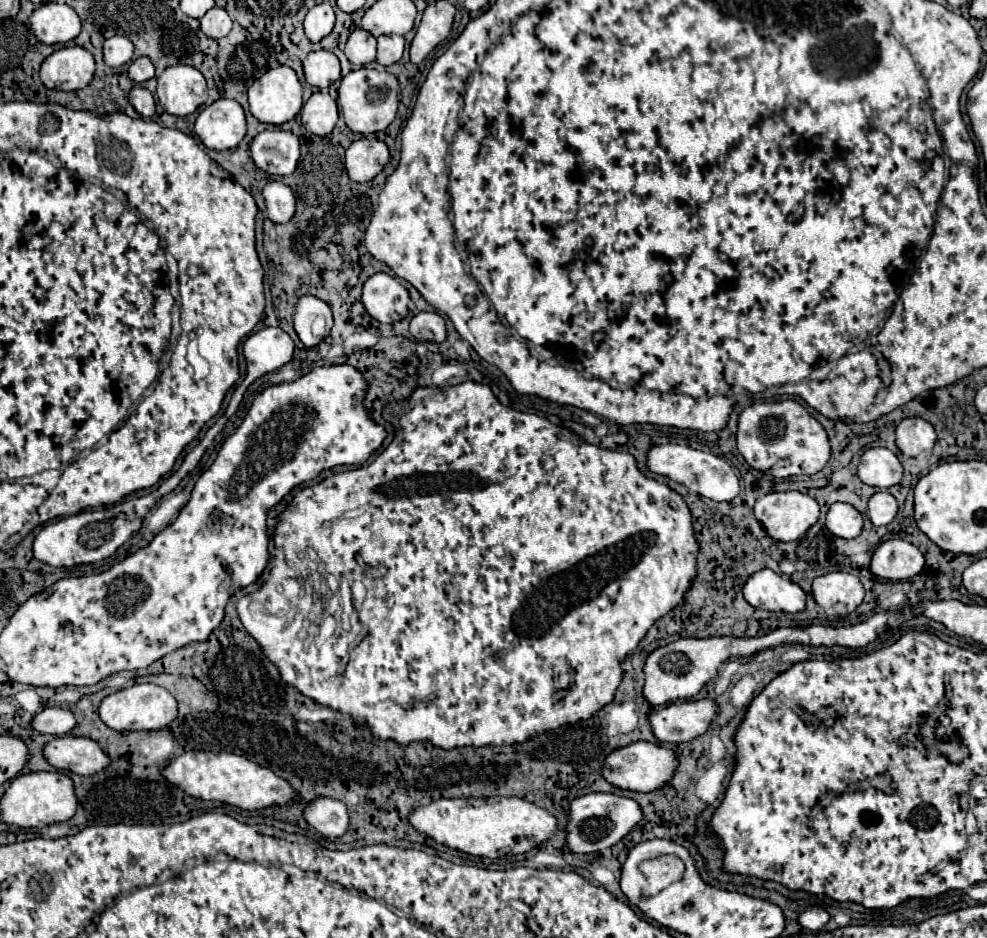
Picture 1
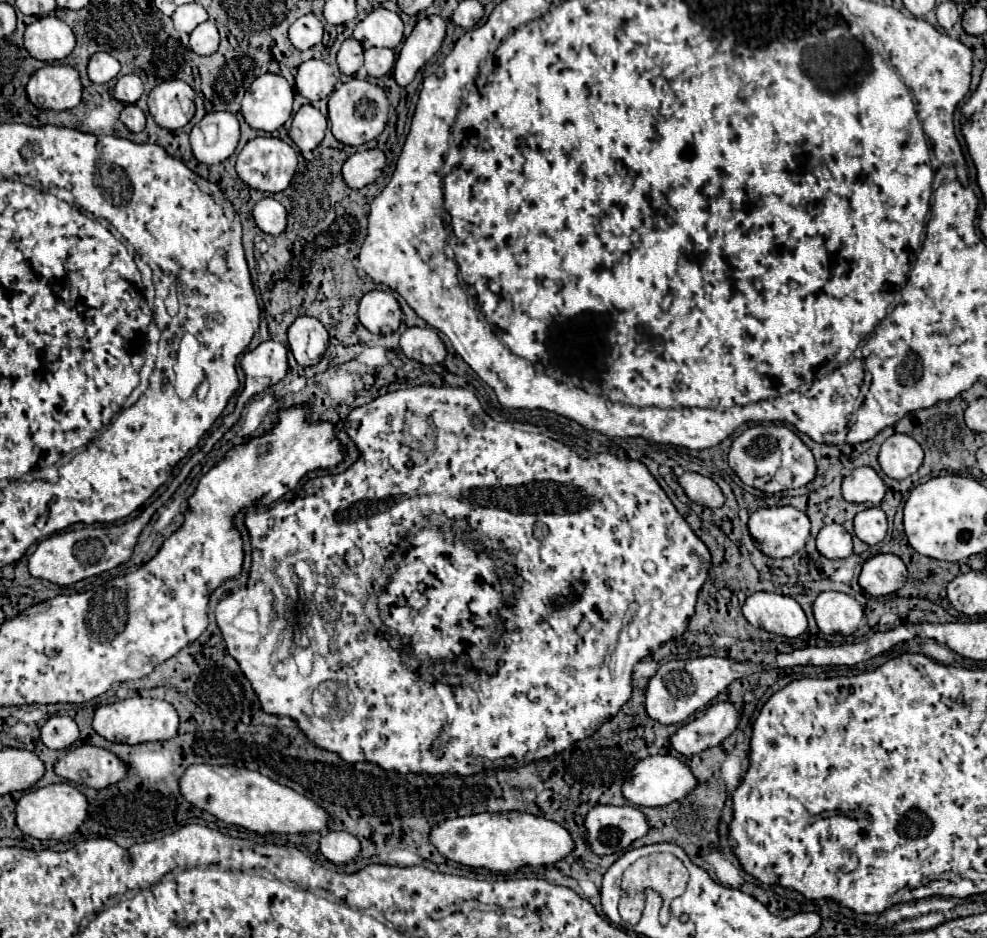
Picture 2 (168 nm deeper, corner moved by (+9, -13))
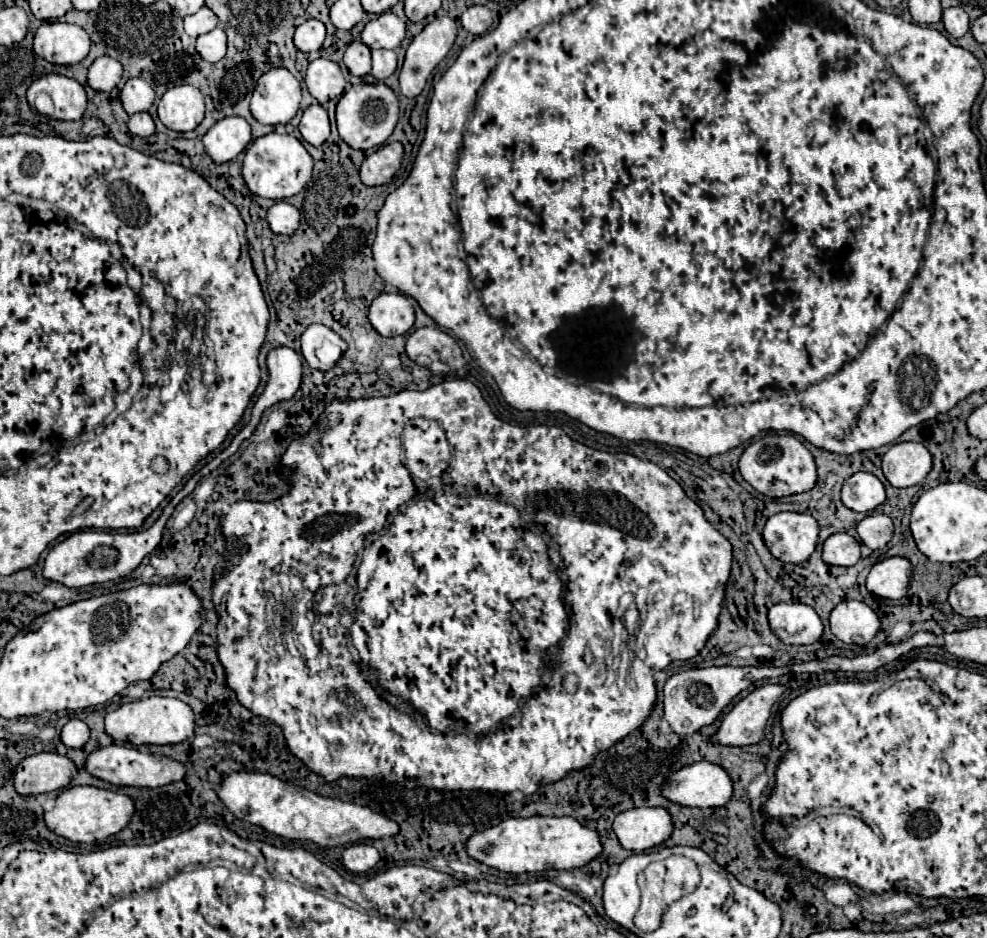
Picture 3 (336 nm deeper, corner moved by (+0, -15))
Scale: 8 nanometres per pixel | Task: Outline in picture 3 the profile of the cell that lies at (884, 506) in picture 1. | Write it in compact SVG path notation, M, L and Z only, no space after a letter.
M869 514L857 524L859 538L871 550L883 550L893 538L893 522L887 514Z

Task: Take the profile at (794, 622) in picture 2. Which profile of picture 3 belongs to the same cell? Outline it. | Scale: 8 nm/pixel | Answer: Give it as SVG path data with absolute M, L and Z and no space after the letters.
M775 604L767 616L773 634L785 644L813 644L823 634L821 618L807 604Z

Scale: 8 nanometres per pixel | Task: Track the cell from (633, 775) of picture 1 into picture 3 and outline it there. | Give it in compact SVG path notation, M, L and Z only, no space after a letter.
M695 762L669 774L661 788L663 798L679 806L723 806L733 794L729 774L711 762Z

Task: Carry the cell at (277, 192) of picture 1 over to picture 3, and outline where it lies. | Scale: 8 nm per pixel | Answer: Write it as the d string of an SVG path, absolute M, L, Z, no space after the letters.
M275 202L267 210L267 222L275 234L291 234L299 228L299 210L289 202Z

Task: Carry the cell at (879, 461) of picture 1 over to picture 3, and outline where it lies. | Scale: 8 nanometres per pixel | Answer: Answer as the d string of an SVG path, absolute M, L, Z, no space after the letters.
M857 472L845 480L841 500L853 512L871 512L885 502L885 486L871 472Z

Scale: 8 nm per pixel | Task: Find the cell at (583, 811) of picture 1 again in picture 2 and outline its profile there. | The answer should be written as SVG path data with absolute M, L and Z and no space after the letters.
M596 806L586 816L586 832L596 854L616 854L648 834L648 820L636 806Z

